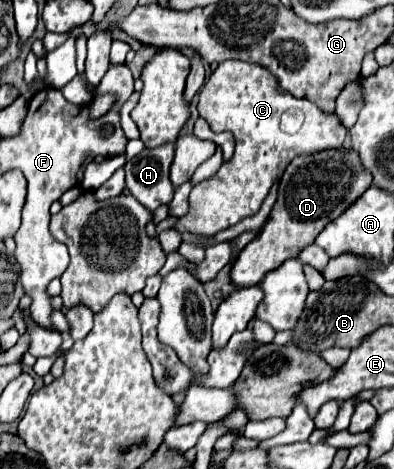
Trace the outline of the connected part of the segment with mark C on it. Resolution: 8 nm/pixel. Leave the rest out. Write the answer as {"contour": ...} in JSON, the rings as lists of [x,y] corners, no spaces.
{"contour":[[[225,60],[217,66],[217,70],[207,78],[203,90],[201,90],[201,102],[197,104],[199,116],[209,122],[209,126],[215,132],[229,130],[235,136],[235,154],[231,160],[227,160],[217,174],[211,178],[199,182],[193,186],[189,194],[191,210],[187,216],[183,216],[175,228],[179,232],[191,230],[197,234],[217,234],[229,226],[235,226],[247,216],[257,214],[263,200],[267,198],[271,186],[277,178],[285,172],[285,168],[303,154],[315,154],[321,150],[337,150],[343,146],[343,140],[347,136],[347,128],[339,122],[337,112],[323,112],[315,102],[307,98],[295,98],[287,90],[283,90],[277,82],[277,76],[273,76],[265,66],[259,66],[255,62],[241,62],[241,60]]]}

